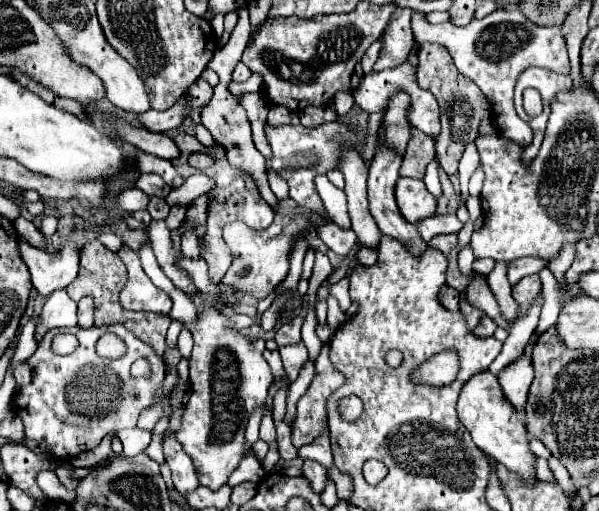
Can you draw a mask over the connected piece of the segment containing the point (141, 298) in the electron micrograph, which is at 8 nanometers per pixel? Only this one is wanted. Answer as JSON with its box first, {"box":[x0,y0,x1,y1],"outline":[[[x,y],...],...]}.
{"box":[117,246,171,314],"outline":[[[121,246],[117,252],[119,258],[125,262],[129,280],[123,286],[119,300],[125,310],[149,310],[149,312],[163,312],[169,314],[171,310],[171,298],[149,280],[149,276],[141,268],[141,260],[135,256],[135,252],[127,246]]]}

